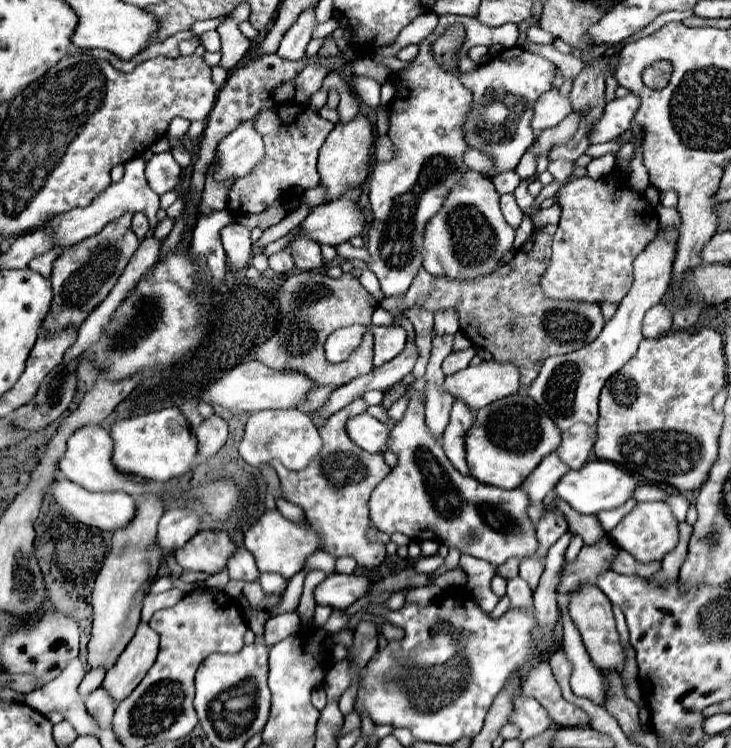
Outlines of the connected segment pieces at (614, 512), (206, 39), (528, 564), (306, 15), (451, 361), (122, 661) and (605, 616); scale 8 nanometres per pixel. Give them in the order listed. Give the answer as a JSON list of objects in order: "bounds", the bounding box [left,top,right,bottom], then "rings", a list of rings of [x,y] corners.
[{"bounds":[597,499,637,531],"rings":[[[631,499],[631,501],[627,501],[623,507],[617,507],[617,509],[611,509],[611,511],[601,511],[597,517],[599,517],[603,529],[605,529],[605,531],[611,531],[613,525],[617,525],[635,505],[637,505],[637,501]]]},{"bounds":[200,31,221,52],"rings":[[[208,31],[200,35],[200,44],[207,52],[216,52],[221,48],[221,40],[217,31]]]},{"bounds":[519,557,541,589],"rings":[[[525,557],[519,565],[519,577],[523,577],[531,589],[537,589],[541,577],[541,559],[539,557]]]},{"bounds":[277,7,317,61],"rings":[[[309,7],[301,13],[301,17],[297,19],[297,23],[283,35],[281,45],[277,55],[281,59],[287,61],[299,61],[305,57],[305,47],[311,41],[311,33],[315,29],[317,21],[315,21],[315,9]]]},{"bounds":[443,347,477,375],"rings":[[[469,347],[469,349],[463,349],[463,351],[451,353],[451,355],[443,361],[443,373],[445,373],[445,375],[453,375],[453,373],[465,369],[465,367],[469,365],[469,361],[473,359],[475,353],[477,353],[475,347]]]},{"bounds":[101,623,159,703],"rings":[[[141,623],[137,627],[135,637],[129,641],[113,669],[107,671],[101,687],[113,697],[115,703],[121,703],[133,689],[141,683],[145,673],[155,663],[159,649],[159,635],[149,629],[149,625]]]},{"bounds":[567,583,625,671],"rings":[[[583,583],[579,589],[575,589],[571,593],[567,613],[581,633],[583,645],[585,645],[587,653],[591,655],[591,661],[603,671],[613,671],[613,669],[621,671],[623,661],[625,661],[625,651],[619,643],[619,633],[615,629],[615,617],[611,611],[611,601],[605,597],[605,593],[601,593],[595,587],[595,583]]]}]

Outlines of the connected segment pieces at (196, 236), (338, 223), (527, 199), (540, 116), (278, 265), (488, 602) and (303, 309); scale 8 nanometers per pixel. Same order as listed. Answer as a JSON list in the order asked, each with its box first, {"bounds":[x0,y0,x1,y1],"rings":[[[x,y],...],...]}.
[{"bounds":[191,209,233,287],"rings":[[[227,209],[211,211],[209,215],[199,215],[195,229],[193,229],[191,253],[195,257],[205,259],[205,265],[209,267],[209,273],[211,273],[211,287],[215,287],[227,271],[225,267],[227,255],[223,251],[219,231],[229,223],[233,223],[233,217]]]},{"bounds":[301,197,365,245],"rings":[[[351,197],[333,199],[325,205],[315,207],[301,223],[301,235],[321,243],[339,245],[365,231],[365,215]]]},{"bounds":[515,179,533,211],"rings":[[[521,179],[519,187],[515,189],[515,199],[517,199],[517,203],[519,203],[519,207],[521,207],[523,211],[527,211],[527,207],[533,205],[533,195],[529,195],[527,185],[529,185],[529,181],[527,181],[527,179]]]},{"bounds":[531,89,573,133],"rings":[[[549,89],[535,103],[535,115],[531,121],[531,129],[535,133],[559,125],[573,111],[567,95],[561,95],[557,89]]]},{"bounds":[269,251,295,273],"rings":[[[279,251],[279,253],[273,253],[269,257],[269,267],[275,271],[275,273],[289,273],[295,265],[293,265],[293,257],[289,255],[289,251]]]},{"bounds":[459,555,499,613],"rings":[[[463,555],[459,565],[468,575],[466,588],[469,593],[475,597],[477,605],[485,613],[491,613],[495,609],[495,605],[499,603],[499,597],[491,591],[491,579],[495,576],[497,567],[487,561],[469,557],[469,555]]]},{"bounds":[255,271,377,387],"rings":[[[303,271],[285,279],[279,289],[279,331],[255,349],[255,357],[273,369],[295,369],[311,377],[317,385],[340,387],[351,380],[367,375],[373,370],[373,333],[365,333],[359,349],[343,363],[329,363],[323,351],[323,337],[329,337],[337,327],[369,325],[373,309],[377,307],[371,293],[351,273],[343,273],[337,279],[323,275],[321,271]]]}]

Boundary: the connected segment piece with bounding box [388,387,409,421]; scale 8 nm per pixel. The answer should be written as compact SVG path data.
M409 387L405 389L401 401L395 401L395 405L391 405L391 408L388 410L390 418L395 421L400 421L407 409L407 403L409 403Z

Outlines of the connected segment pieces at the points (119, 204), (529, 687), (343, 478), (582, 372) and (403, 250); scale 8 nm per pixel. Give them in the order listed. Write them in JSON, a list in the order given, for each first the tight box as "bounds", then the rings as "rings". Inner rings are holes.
[{"bounds":[43,157,159,247],"rings":[[[137,157],[137,159],[131,159],[125,163],[125,175],[119,183],[113,183],[111,187],[105,189],[105,193],[101,193],[91,205],[87,207],[81,207],[81,209],[71,209],[67,213],[59,213],[57,217],[53,217],[51,221],[47,221],[43,227],[45,229],[51,229],[53,235],[51,235],[51,241],[53,241],[53,247],[71,247],[95,233],[99,233],[109,221],[121,217],[123,213],[137,213],[137,211],[143,211],[147,217],[149,217],[149,223],[151,227],[157,227],[157,211],[159,211],[159,195],[155,191],[151,191],[145,175],[143,175],[143,161]]]},{"bounds":[523,661,589,727],"rings":[[[539,661],[539,665],[531,669],[523,683],[523,695],[537,699],[549,711],[553,721],[567,721],[567,725],[573,727],[589,725],[589,715],[563,699],[561,687],[553,677],[549,661]]]},{"bounds":[273,399,391,567],"rings":[[[357,399],[345,409],[331,415],[329,421],[319,429],[323,447],[307,465],[307,469],[289,471],[281,465],[281,461],[273,461],[273,467],[281,479],[285,499],[301,505],[305,509],[309,525],[323,537],[323,551],[335,557],[351,555],[363,567],[377,567],[385,559],[385,543],[367,539],[367,531],[371,529],[367,503],[373,489],[389,475],[391,467],[385,463],[383,455],[365,453],[361,447],[353,445],[353,441],[349,441],[349,435],[345,433],[345,421],[365,411],[367,403],[363,399]]]},{"bounds":[527,225,675,431],"rings":[[[661,225],[657,239],[641,255],[637,255],[637,259],[633,263],[635,283],[633,283],[631,291],[625,295],[625,299],[621,301],[615,317],[609,323],[605,323],[599,337],[579,351],[545,359],[539,377],[531,383],[531,387],[527,391],[529,397],[533,397],[533,401],[555,421],[555,425],[561,431],[567,431],[571,425],[575,425],[579,421],[589,423],[589,425],[597,423],[597,417],[599,417],[597,403],[599,403],[599,393],[601,393],[605,381],[613,373],[617,373],[635,355],[635,351],[643,339],[641,321],[643,321],[645,313],[649,311],[649,307],[661,303],[663,297],[667,295],[669,281],[671,281],[671,265],[673,265],[673,257],[675,257],[675,245],[671,245],[663,239],[665,229],[669,229],[669,227]]]},{"bounds":[367,15,519,297],"rings":[[[439,15],[435,31],[419,43],[417,57],[409,63],[409,67],[391,75],[395,97],[387,105],[387,135],[397,153],[389,161],[377,161],[367,181],[369,201],[373,207],[373,223],[367,233],[367,249],[371,253],[369,269],[377,275],[381,291],[387,297],[407,293],[413,277],[421,267],[425,223],[441,209],[447,193],[467,171],[463,153],[469,145],[463,139],[461,127],[465,123],[473,97],[455,75],[445,73],[443,67],[431,57],[431,43],[443,33],[449,23],[463,23],[467,29],[467,39],[459,53],[459,71],[473,71],[477,67],[477,63],[473,63],[467,55],[471,47],[500,43],[504,49],[509,49],[515,47],[519,35],[517,25],[511,23],[489,27],[475,17]]]}]

